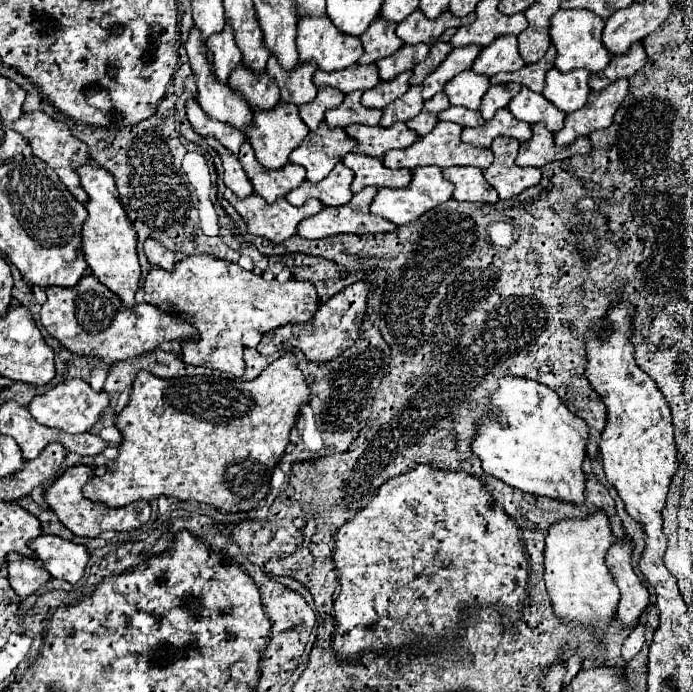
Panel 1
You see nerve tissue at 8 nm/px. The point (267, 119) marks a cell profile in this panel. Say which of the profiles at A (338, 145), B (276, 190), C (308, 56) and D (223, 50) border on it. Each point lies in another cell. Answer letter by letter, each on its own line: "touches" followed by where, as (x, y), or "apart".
A: touches (297, 147)
B: touches (260, 162)
C: apart
D: apart

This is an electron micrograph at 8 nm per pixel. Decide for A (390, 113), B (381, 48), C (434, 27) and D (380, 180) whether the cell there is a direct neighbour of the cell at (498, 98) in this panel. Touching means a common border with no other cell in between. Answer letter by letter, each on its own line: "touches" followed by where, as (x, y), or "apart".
A: apart
B: apart
C: apart
D: apart

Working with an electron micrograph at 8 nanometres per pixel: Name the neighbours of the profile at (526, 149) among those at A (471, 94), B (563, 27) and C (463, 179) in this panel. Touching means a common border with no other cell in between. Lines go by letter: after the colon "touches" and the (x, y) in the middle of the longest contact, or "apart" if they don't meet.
A: apart
B: apart
C: apart

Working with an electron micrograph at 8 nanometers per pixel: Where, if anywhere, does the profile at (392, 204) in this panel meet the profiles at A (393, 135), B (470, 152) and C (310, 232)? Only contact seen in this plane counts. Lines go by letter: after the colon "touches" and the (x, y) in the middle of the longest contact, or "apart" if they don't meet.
A: apart
B: touches (427, 165)
C: touches (379, 215)

